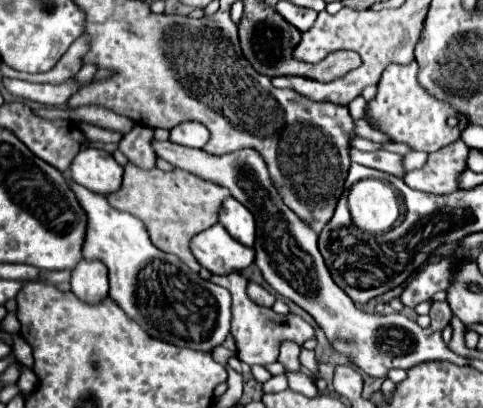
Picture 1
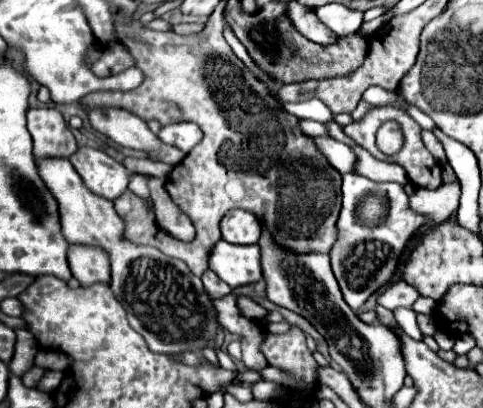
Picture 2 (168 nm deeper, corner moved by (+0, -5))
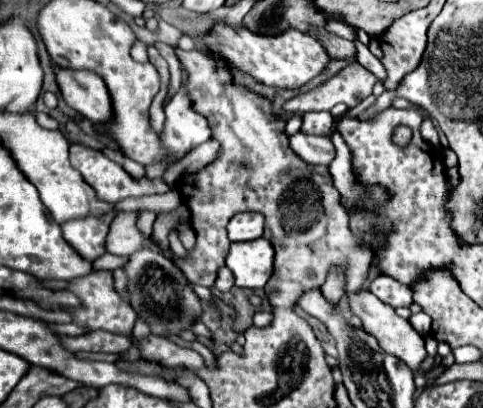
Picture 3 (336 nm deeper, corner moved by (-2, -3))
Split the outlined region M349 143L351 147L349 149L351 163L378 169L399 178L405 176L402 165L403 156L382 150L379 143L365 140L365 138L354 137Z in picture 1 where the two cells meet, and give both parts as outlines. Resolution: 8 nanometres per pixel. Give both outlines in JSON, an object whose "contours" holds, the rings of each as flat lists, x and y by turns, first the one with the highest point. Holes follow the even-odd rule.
{"contours":[[[354,137,350,141,351,148,357,148,361,151,378,151,380,144,377,142,372,142,371,140,365,140,365,138]],[[351,148,349,149,349,155,351,163,358,163,372,169,378,169,381,170,381,172,387,172,399,178,405,176,402,165,403,156,380,148,378,151,361,151,357,150,357,148]]]}

